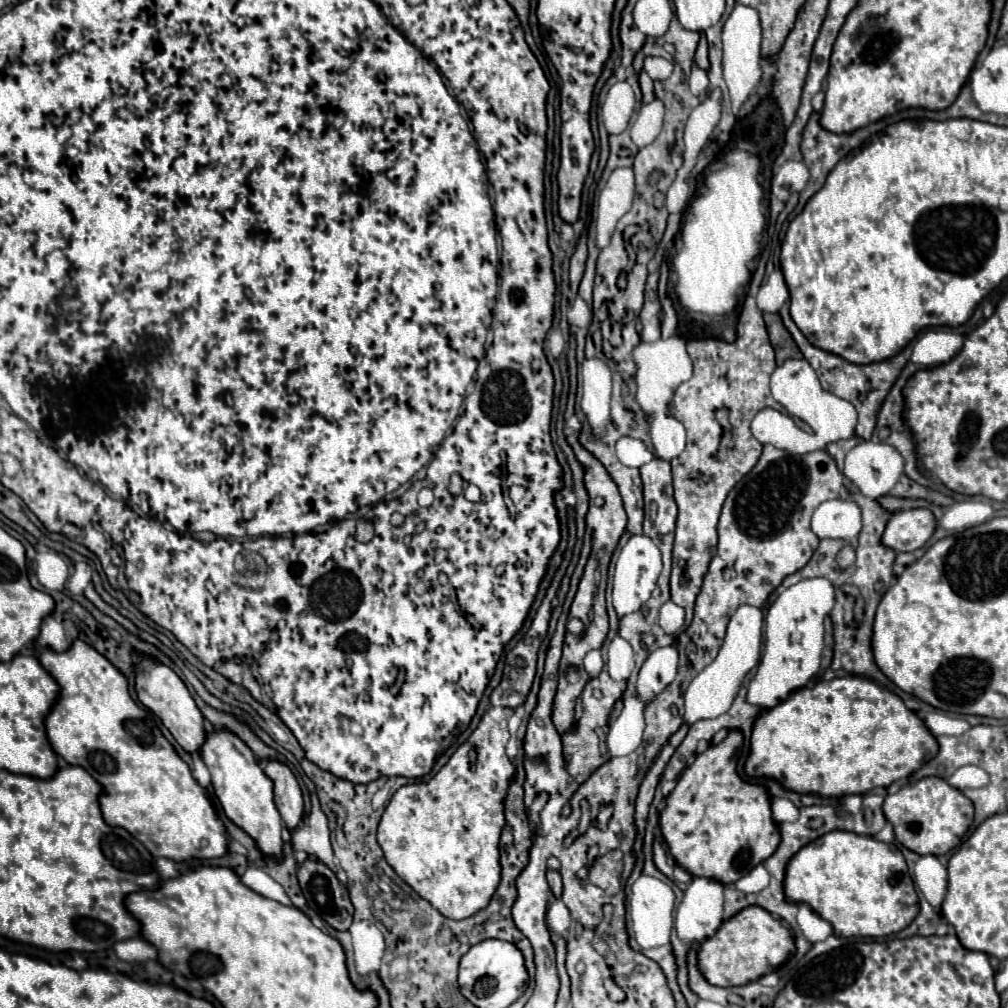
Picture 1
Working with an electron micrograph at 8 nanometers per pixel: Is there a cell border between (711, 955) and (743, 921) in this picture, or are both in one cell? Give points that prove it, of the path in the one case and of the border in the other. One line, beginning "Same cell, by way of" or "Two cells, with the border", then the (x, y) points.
Same cell, by way of (723, 934)

